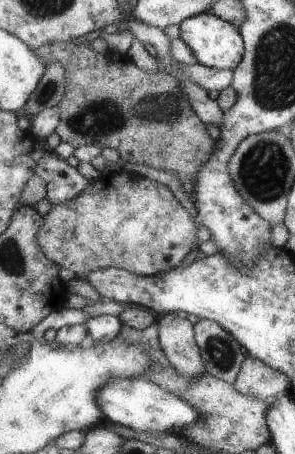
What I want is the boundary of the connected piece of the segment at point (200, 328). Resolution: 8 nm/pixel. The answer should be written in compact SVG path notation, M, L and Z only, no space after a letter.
M194 319L194 330L208 373L234 384L249 357L240 341L219 322L210 319Z

